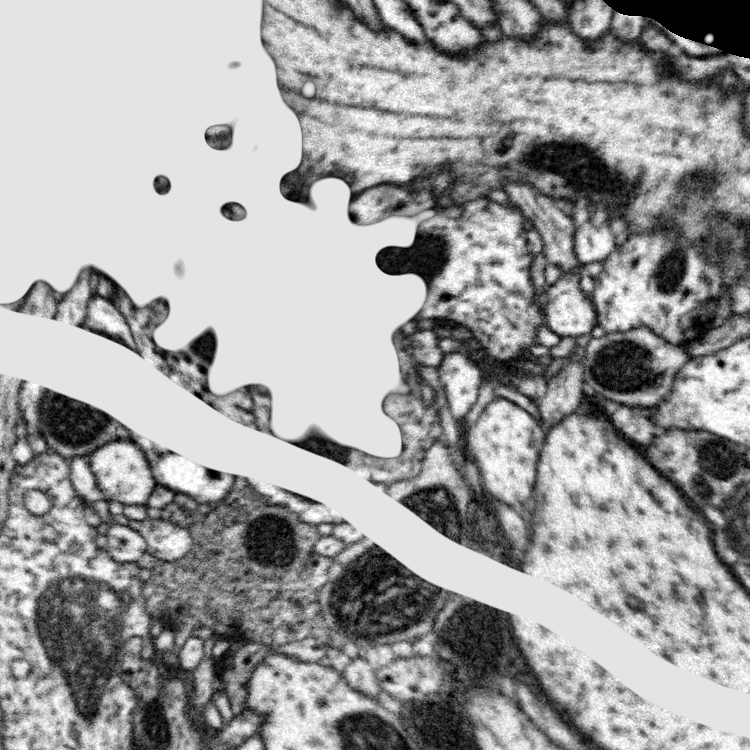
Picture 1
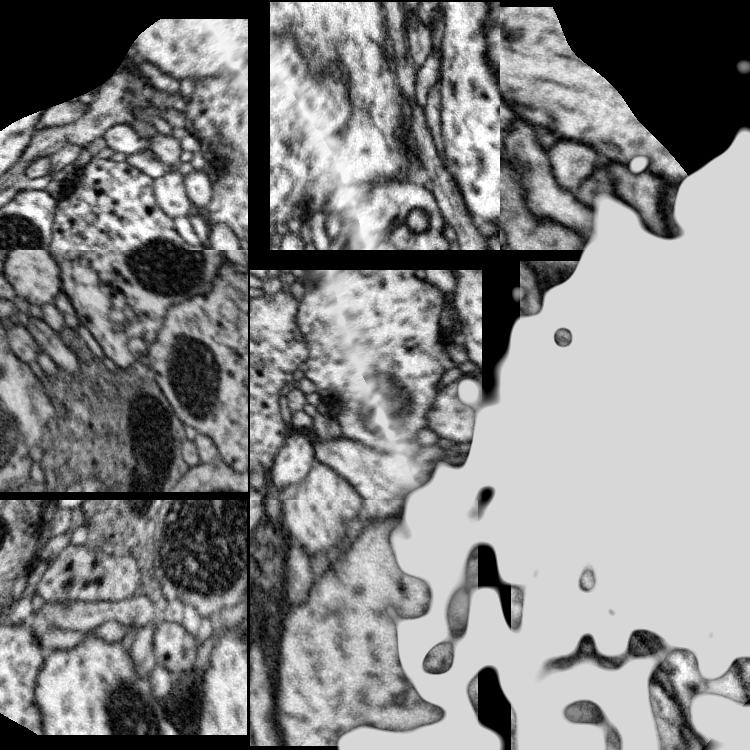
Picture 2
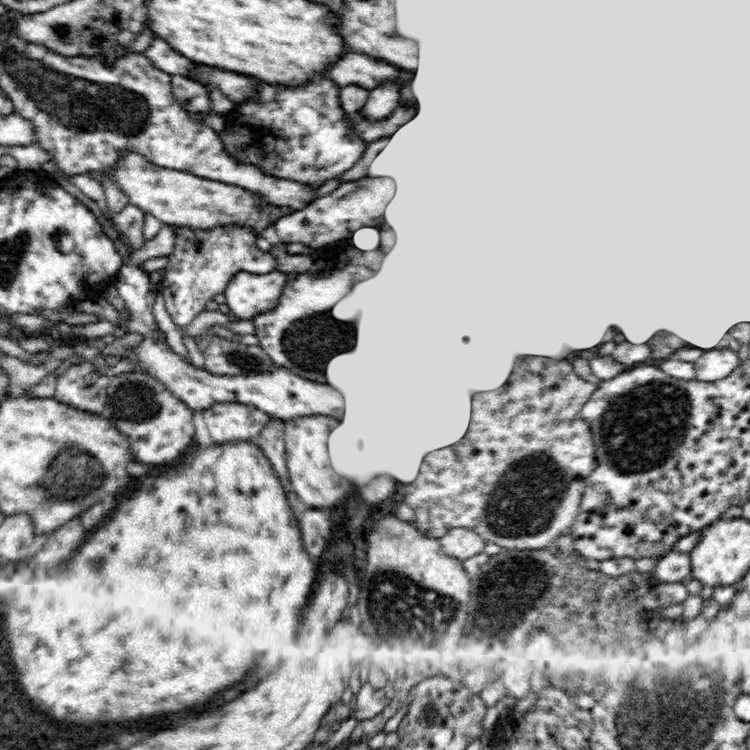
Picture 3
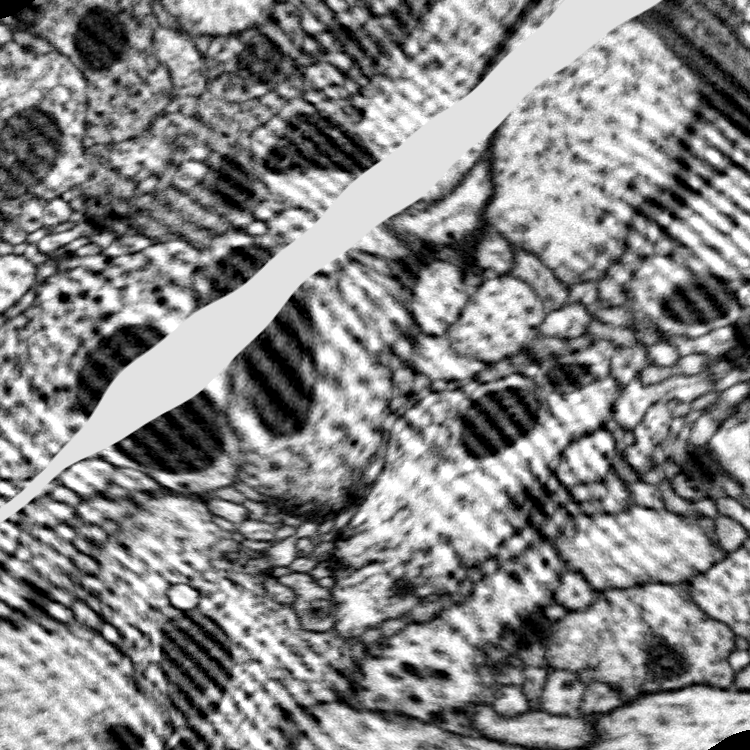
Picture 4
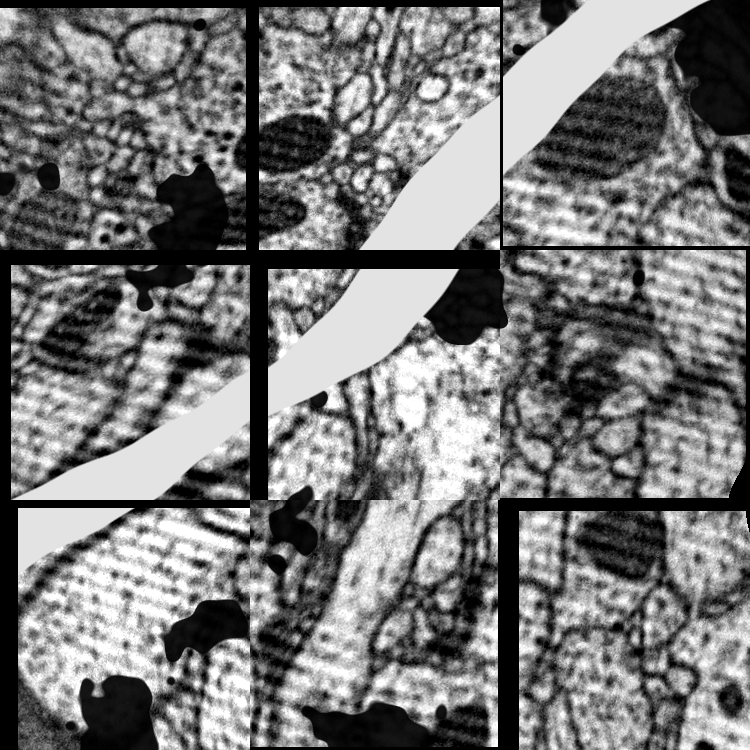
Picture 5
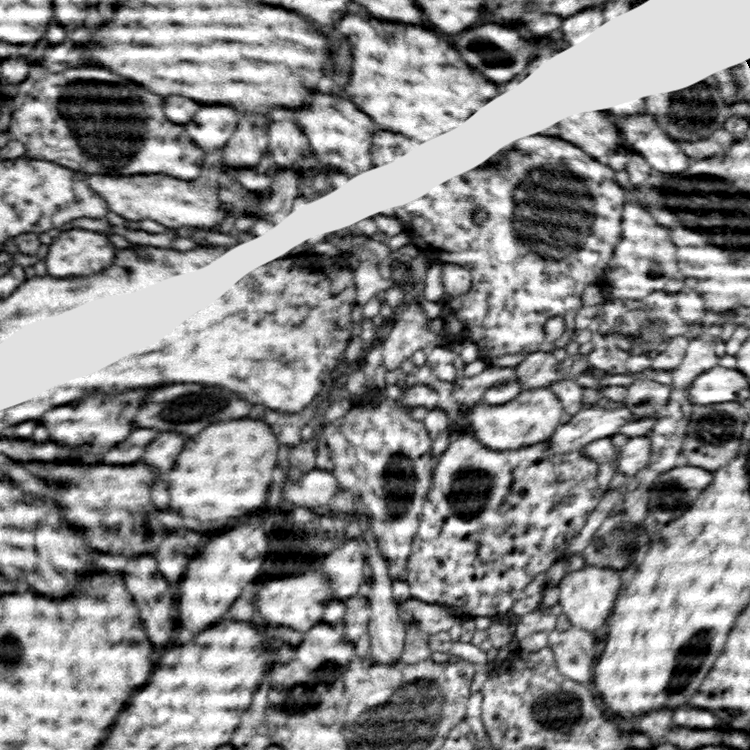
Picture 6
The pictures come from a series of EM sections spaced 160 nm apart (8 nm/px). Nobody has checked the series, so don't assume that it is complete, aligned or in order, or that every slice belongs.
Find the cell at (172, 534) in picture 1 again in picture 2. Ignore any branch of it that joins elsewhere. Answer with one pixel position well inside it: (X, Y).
(47, 339)

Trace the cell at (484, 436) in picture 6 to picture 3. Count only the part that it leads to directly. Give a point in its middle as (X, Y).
(715, 364)

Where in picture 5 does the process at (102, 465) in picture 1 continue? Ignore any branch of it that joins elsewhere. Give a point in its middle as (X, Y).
(156, 46)

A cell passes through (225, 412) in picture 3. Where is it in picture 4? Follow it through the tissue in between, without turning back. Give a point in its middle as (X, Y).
(569, 321)

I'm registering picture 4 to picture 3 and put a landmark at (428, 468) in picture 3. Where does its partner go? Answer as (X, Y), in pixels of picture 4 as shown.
(387, 340)

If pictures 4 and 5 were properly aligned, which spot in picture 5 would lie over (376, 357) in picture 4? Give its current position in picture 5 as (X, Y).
(288, 299)

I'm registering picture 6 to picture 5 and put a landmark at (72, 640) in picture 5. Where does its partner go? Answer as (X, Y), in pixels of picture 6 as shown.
(9, 730)

